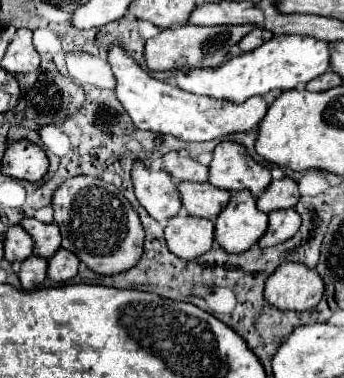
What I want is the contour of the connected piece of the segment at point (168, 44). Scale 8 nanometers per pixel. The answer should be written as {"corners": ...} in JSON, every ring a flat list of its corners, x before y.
{"corners":[[179,25,163,29,157,37,145,43,145,61,151,71,173,71,179,67,217,67,223,63,227,49,237,45,255,25,221,25,221,27,195,27]]}

